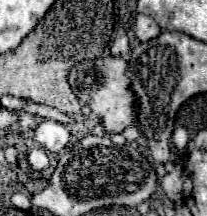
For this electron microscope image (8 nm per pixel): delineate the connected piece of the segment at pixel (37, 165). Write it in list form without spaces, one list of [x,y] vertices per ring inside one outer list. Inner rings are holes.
[[[33,149],[29,155],[27,155],[27,163],[33,171],[43,171],[49,167],[49,159],[47,159],[47,153],[45,149]]]

